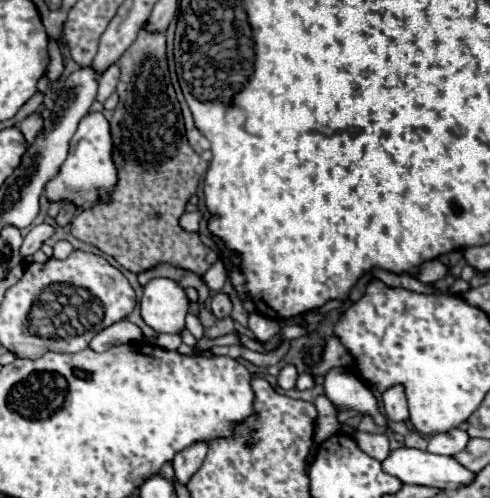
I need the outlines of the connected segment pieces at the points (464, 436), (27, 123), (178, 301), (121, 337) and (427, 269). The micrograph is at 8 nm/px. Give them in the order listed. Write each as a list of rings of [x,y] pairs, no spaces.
[[[456,428],[456,430],[450,430],[448,434],[432,436],[428,440],[428,452],[444,454],[444,456],[456,456],[458,452],[462,452],[466,448],[468,442],[470,442],[468,432]]]
[[[36,112],[36,114],[30,114],[26,120],[22,120],[20,124],[18,124],[18,128],[22,130],[22,134],[24,134],[24,138],[28,140],[28,142],[34,142],[36,140],[36,136],[38,136],[38,132],[42,130],[42,126],[44,126],[44,120],[42,120],[42,116]]]
[[[156,278],[144,286],[140,314],[158,334],[180,334],[186,326],[188,306],[184,290],[174,280]]]
[[[120,320],[108,328],[104,328],[102,332],[98,332],[92,342],[90,342],[90,348],[96,350],[96,352],[102,352],[114,344],[128,344],[128,342],[138,342],[142,340],[142,332],[138,326],[134,326],[132,322],[128,320]]]
[[[432,260],[432,262],[426,262],[422,268],[422,272],[418,274],[418,280],[424,282],[424,284],[432,284],[432,282],[438,282],[440,278],[446,276],[448,268],[440,262],[440,260]]]

